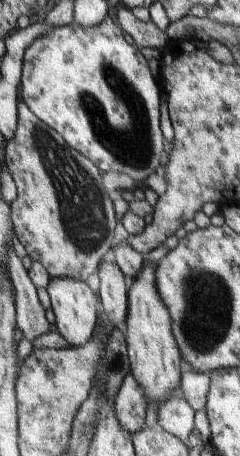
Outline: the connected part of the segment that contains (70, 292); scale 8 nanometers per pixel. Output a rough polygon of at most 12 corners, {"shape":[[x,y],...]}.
{"shape":[[50,278],[59,333],[72,346],[94,335],[104,309],[87,282]]}

